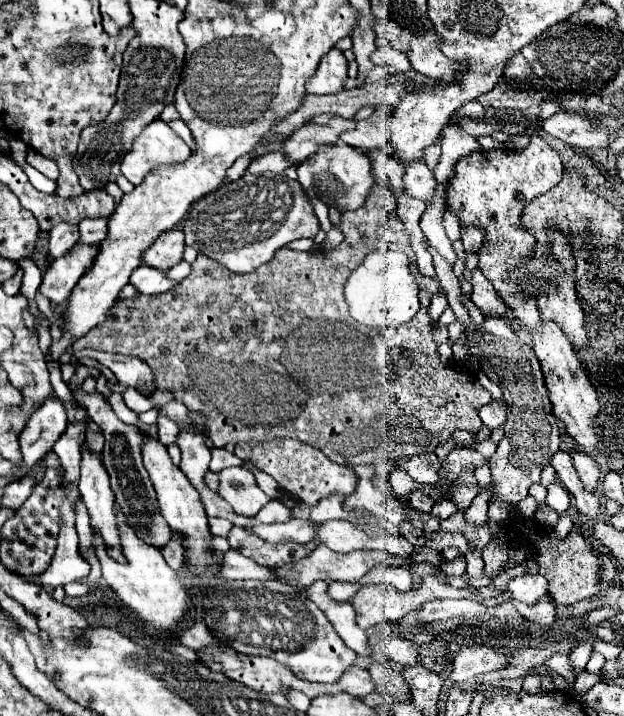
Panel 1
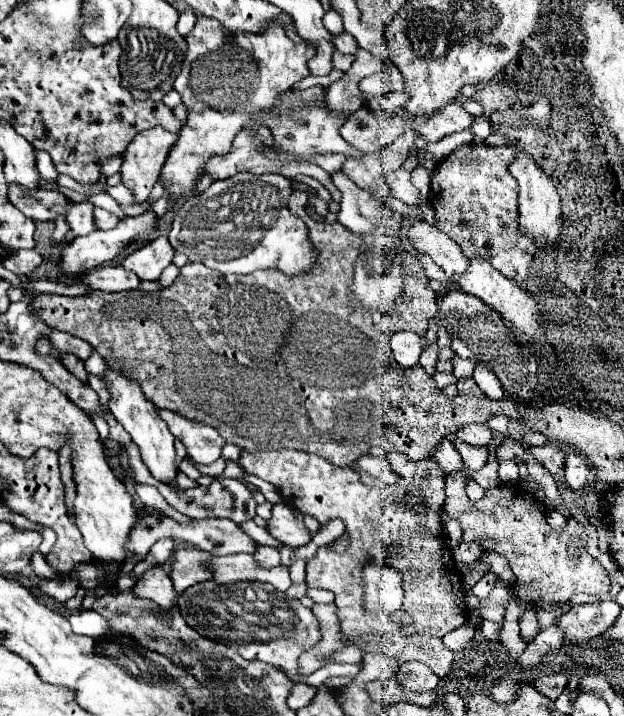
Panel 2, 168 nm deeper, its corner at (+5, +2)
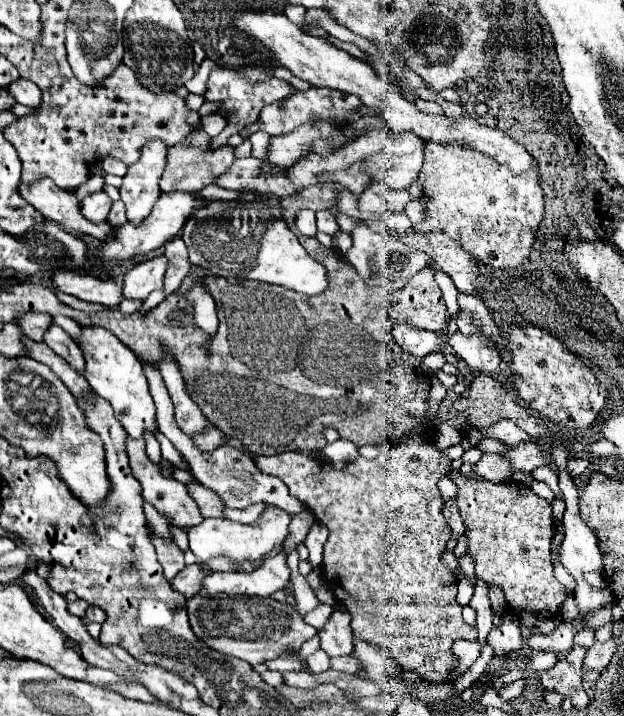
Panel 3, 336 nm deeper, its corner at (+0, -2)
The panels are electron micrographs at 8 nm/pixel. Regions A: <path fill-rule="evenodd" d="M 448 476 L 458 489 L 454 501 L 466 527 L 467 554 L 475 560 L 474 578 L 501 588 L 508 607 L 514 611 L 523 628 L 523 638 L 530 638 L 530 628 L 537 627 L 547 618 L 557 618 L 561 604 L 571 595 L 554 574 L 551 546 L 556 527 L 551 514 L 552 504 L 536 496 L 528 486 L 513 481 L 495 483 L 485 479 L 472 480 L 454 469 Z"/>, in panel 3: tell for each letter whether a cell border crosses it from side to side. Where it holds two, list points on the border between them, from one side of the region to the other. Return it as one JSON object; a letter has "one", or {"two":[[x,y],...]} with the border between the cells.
{"A":"one"}

